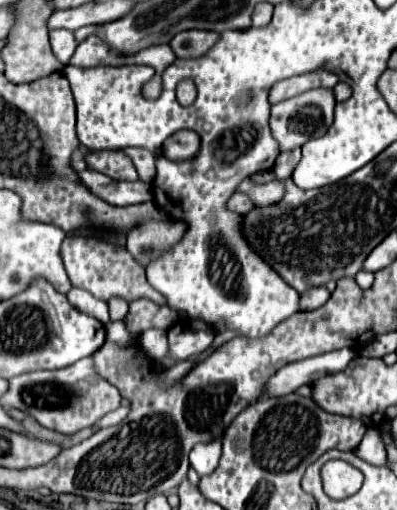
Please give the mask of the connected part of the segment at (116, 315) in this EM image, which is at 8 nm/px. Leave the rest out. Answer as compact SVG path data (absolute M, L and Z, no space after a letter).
M109 299L109 311L111 311L111 321L121 321L129 313L129 303L125 299Z

